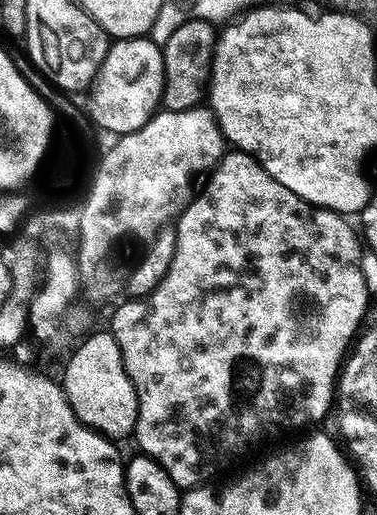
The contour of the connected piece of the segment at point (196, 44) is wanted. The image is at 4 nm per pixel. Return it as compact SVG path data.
M190 18L168 37L161 47L165 70L165 84L161 94L164 110L187 110L198 106L206 98L218 34L214 24L201 18Z

